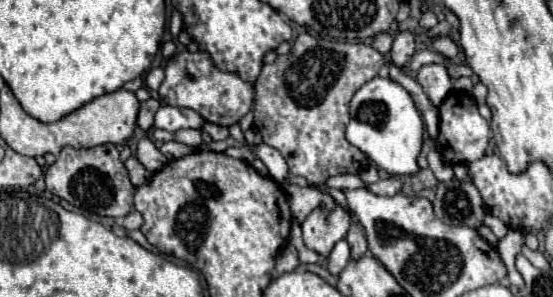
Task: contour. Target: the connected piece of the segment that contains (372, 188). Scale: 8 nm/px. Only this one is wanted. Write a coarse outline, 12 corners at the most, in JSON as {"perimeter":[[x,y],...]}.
{"perimeter":[[384,179],[368,183],[366,189],[376,195],[400,193],[400,181]]}

